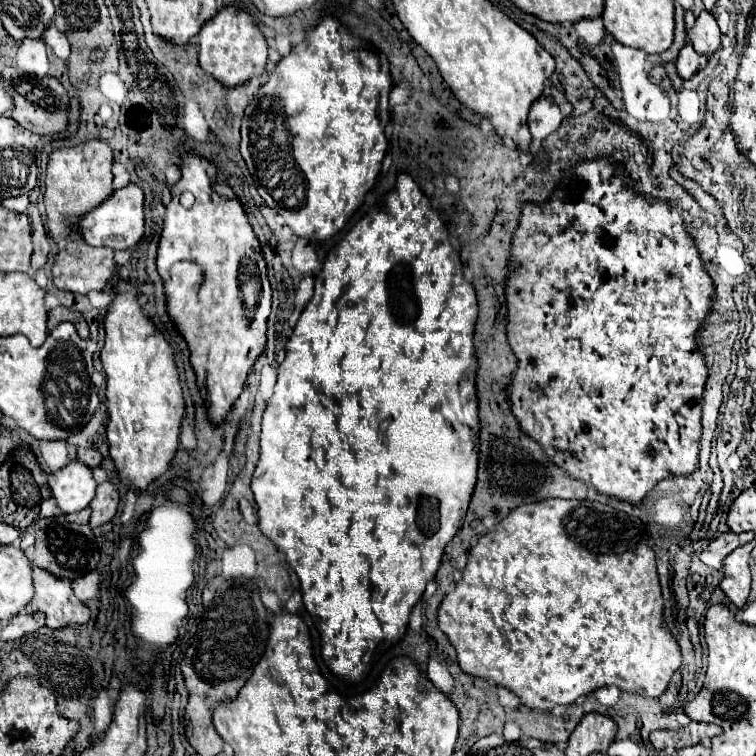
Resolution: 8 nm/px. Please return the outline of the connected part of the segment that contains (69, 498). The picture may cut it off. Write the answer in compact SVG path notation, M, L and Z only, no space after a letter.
M73 460L63 470L49 474L49 486L53 498L57 500L57 506L65 514L81 512L83 508L87 508L95 498L97 488L91 468L87 468L79 460Z

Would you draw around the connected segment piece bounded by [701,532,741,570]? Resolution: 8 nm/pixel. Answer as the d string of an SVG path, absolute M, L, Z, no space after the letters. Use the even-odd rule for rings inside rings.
M723 532L701 552L701 562L705 562L707 566L711 566L715 570L721 570L723 560L739 546L741 546L741 542L735 532Z

